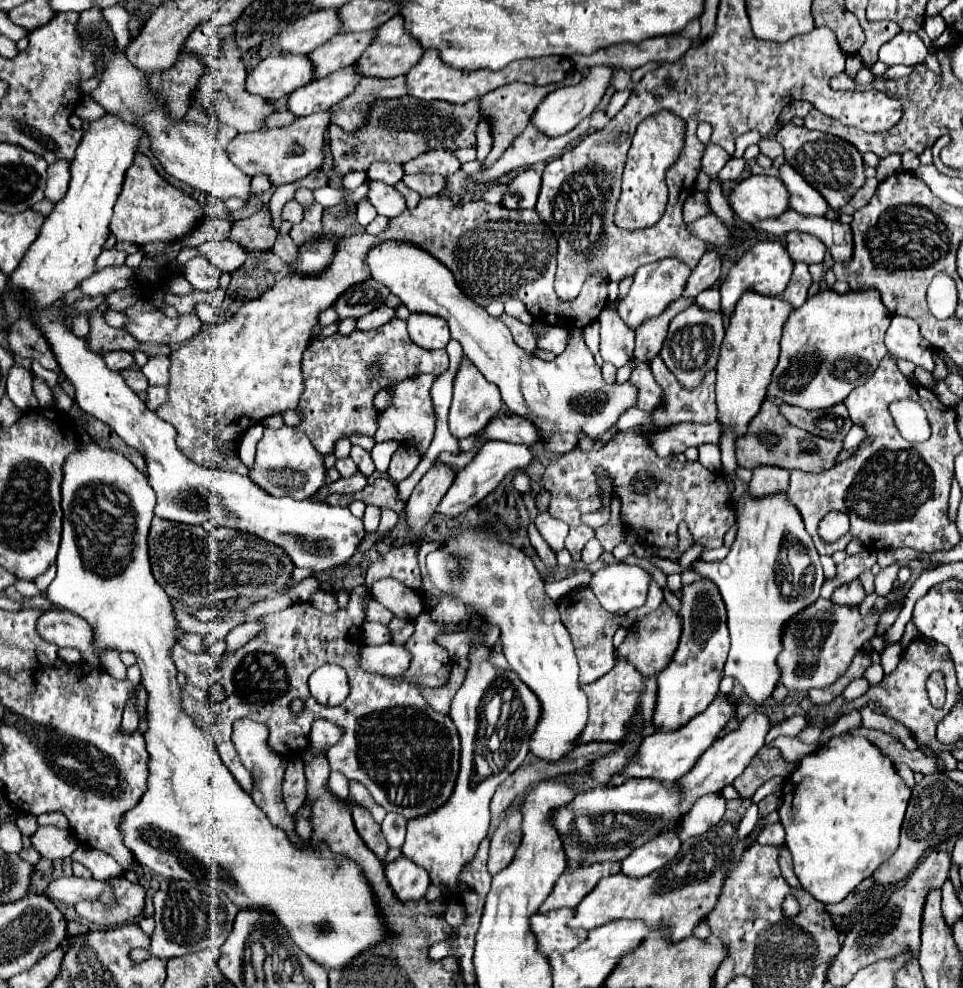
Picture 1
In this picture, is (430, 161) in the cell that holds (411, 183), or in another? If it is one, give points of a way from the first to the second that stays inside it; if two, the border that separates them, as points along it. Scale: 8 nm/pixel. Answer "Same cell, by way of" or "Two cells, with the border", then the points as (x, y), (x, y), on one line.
Two cells, with the border (405, 174), (438, 174), (446, 178)

